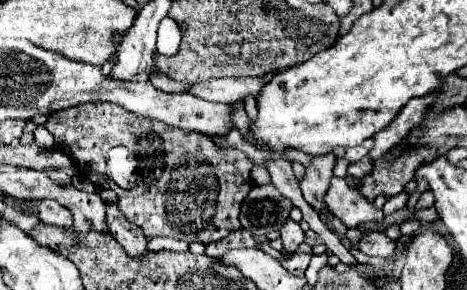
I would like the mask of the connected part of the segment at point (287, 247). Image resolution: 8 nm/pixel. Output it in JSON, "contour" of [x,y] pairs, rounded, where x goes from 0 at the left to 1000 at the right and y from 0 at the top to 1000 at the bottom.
{"contour":[[[617,752],[617,766],[600,786],[600,821],[608,834],[608,869],[630,876],[630,862],[651,834],[651,793],[642,786],[638,766]]]}

